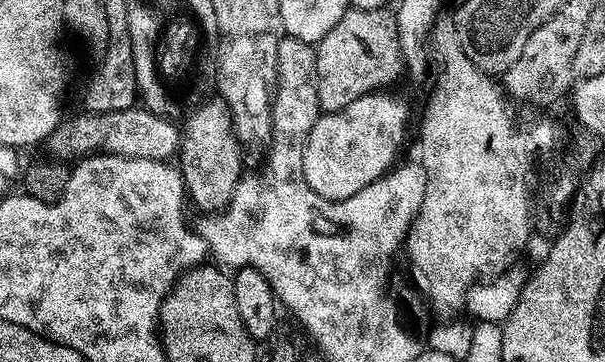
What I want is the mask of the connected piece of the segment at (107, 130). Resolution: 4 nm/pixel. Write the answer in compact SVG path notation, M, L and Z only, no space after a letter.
M141 105L128 107L115 113L84 113L62 122L48 136L49 147L54 156L62 161L80 160L82 157L105 152L126 155L132 159L159 159L169 161L180 152L181 132L172 118L157 116Z

